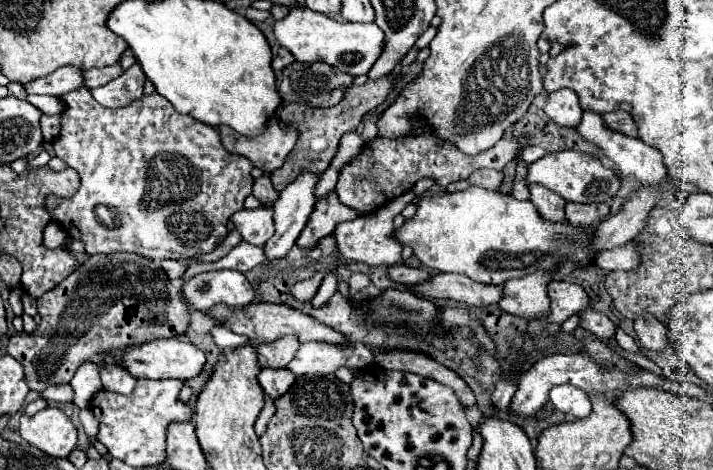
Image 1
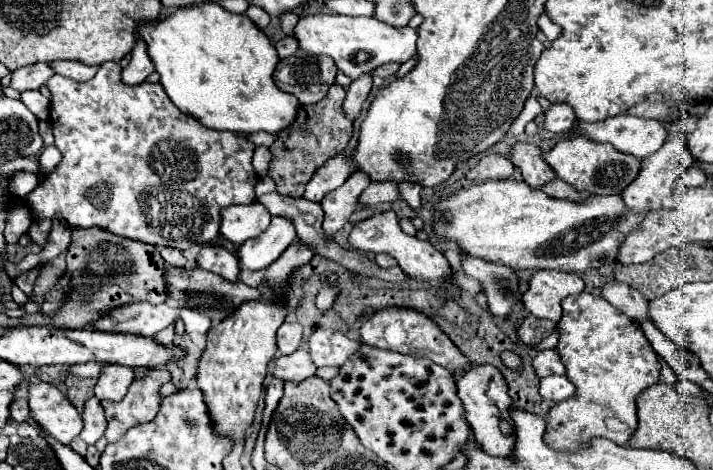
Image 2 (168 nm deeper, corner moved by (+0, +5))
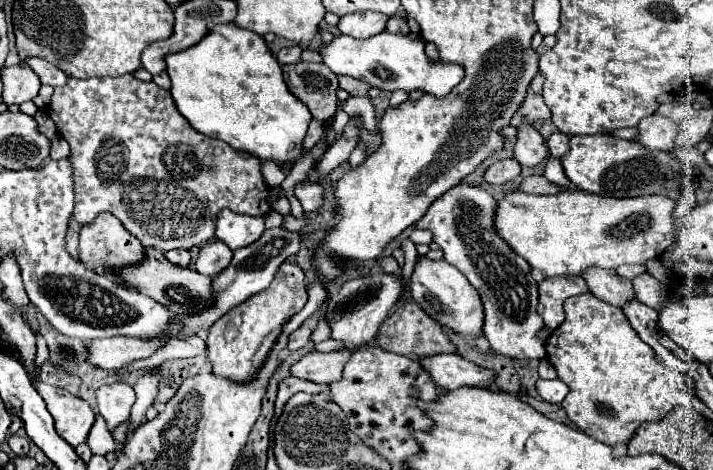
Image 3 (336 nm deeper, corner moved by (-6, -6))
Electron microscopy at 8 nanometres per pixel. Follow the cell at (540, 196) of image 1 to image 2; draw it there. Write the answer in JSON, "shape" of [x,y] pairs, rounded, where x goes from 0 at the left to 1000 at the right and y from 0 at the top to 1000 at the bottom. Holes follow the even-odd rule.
{"shape":[[[727,298],[718,311],[715,340],[721,345],[721,353],[727,353],[732,362],[735,387],[743,391],[746,400],[760,400],[760,391],[766,391],[769,383],[774,383],[780,374],[774,366],[774,357],[769,353],[769,345],[763,345],[760,315],[752,306]]]}

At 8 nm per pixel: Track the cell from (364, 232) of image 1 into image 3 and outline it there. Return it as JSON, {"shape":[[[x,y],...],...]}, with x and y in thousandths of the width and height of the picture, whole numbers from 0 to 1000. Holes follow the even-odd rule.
{"shape":[[[586,547],[578,589],[575,615],[581,640],[620,696],[628,696],[648,713],[673,713],[679,691],[679,662],[670,619],[656,602],[656,594],[626,555],[606,555],[600,547]]]}

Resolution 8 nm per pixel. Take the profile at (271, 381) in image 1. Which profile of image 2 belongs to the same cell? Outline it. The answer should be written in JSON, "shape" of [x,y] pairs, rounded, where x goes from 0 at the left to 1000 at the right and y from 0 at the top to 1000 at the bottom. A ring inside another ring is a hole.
{"shape":[[[418,740],[415,749],[404,757],[393,757],[381,774],[381,800],[393,804],[398,813],[424,813],[435,800],[440,800],[443,779],[432,753],[432,745]]]}

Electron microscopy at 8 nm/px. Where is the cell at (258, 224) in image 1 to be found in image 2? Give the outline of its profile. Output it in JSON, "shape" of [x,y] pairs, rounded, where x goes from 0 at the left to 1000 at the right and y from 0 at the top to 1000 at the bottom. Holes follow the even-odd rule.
{"shape":[[[353,430],[348,438],[317,438],[309,447],[309,498],[328,519],[365,502],[376,477],[379,451],[365,430]]]}

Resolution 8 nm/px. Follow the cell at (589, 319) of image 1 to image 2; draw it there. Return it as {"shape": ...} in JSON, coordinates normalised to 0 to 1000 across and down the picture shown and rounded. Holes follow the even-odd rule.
{"shape":[[[827,621],[797,630],[788,643],[788,677],[780,689],[780,702],[785,706],[780,745],[785,753],[788,774],[794,779],[794,804],[808,821],[808,834],[802,847],[780,855],[777,868],[769,877],[766,885],[769,919],[763,936],[769,940],[769,949],[788,962],[819,953],[830,928],[844,928],[870,949],[878,949],[895,902],[892,847],[906,826],[912,826],[914,817],[926,809],[928,774],[923,770],[923,753],[914,745],[903,706],[898,706],[898,694],[889,681],[875,672],[867,655],[853,647],[844,630],[836,630]]]}

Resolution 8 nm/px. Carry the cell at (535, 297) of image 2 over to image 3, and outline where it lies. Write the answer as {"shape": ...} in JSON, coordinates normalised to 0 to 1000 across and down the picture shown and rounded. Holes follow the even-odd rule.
{"shape":[[[769,589],[755,606],[757,619],[757,645],[755,645],[755,670],[763,679],[763,691],[771,700],[780,700],[791,683],[791,657],[788,645],[797,632],[816,628],[825,619],[822,598],[816,589]]]}

